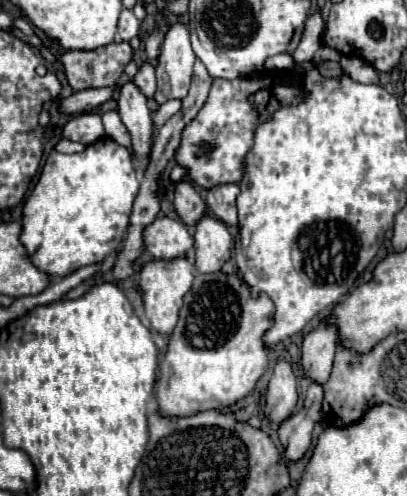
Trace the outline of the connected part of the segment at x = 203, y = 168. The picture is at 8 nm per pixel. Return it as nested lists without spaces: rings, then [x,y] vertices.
[[[260,73],[252,79],[240,77],[232,81],[214,81],[204,107],[182,133],[176,163],[188,167],[188,177],[204,189],[220,183],[238,183],[244,153],[252,147],[256,125],[266,121],[280,105],[290,105],[292,101],[300,101],[300,89],[292,87],[292,83],[288,83],[282,75]]]

